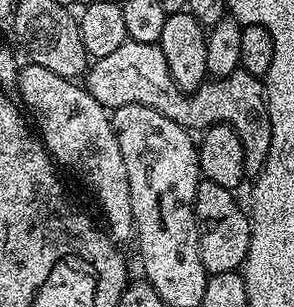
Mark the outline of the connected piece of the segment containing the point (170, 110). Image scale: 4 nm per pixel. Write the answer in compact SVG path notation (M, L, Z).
M131 40L115 52L95 59L86 71L86 89L98 104L109 111L126 104L142 104L162 112L174 124L185 128L200 126L231 126L244 145L244 173L248 176L261 174L270 156L270 120L268 99L263 81L257 75L235 70L230 76L206 80L198 89L187 94L178 88L170 68L166 68L166 56L162 56L159 44L142 44Z

